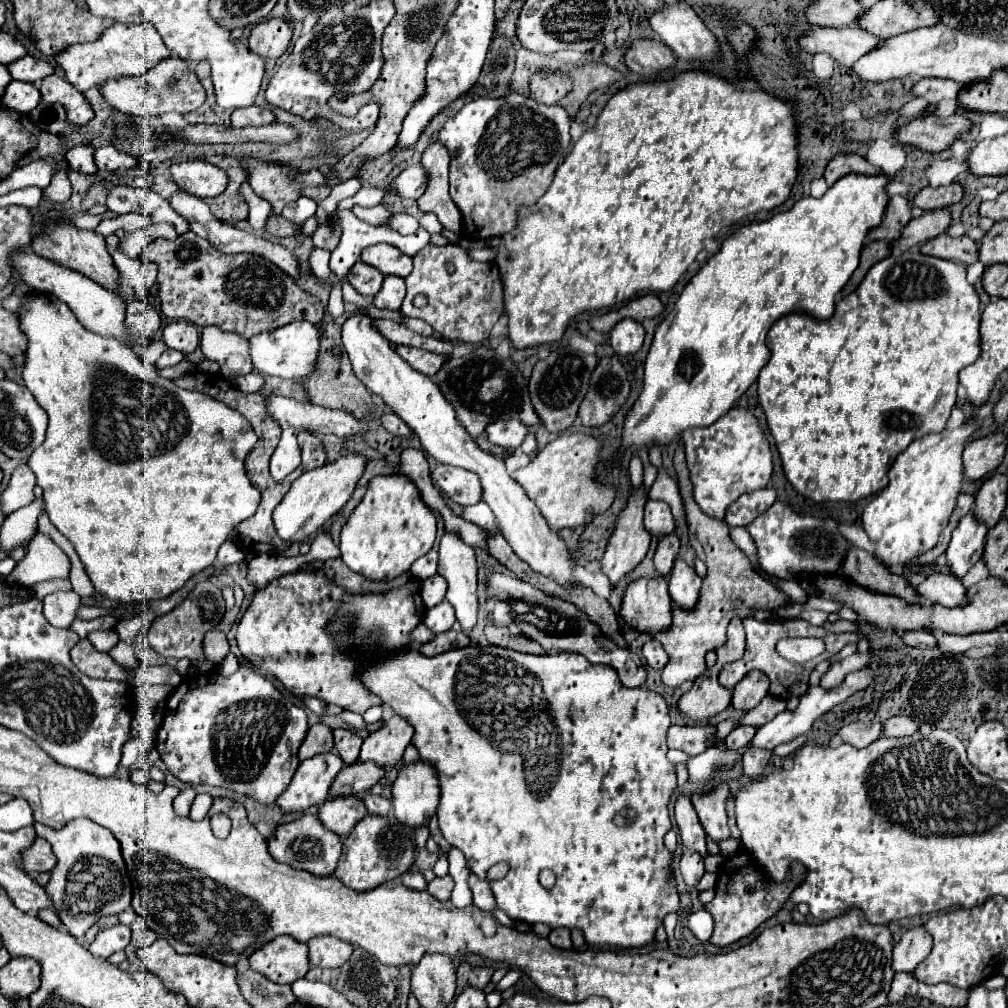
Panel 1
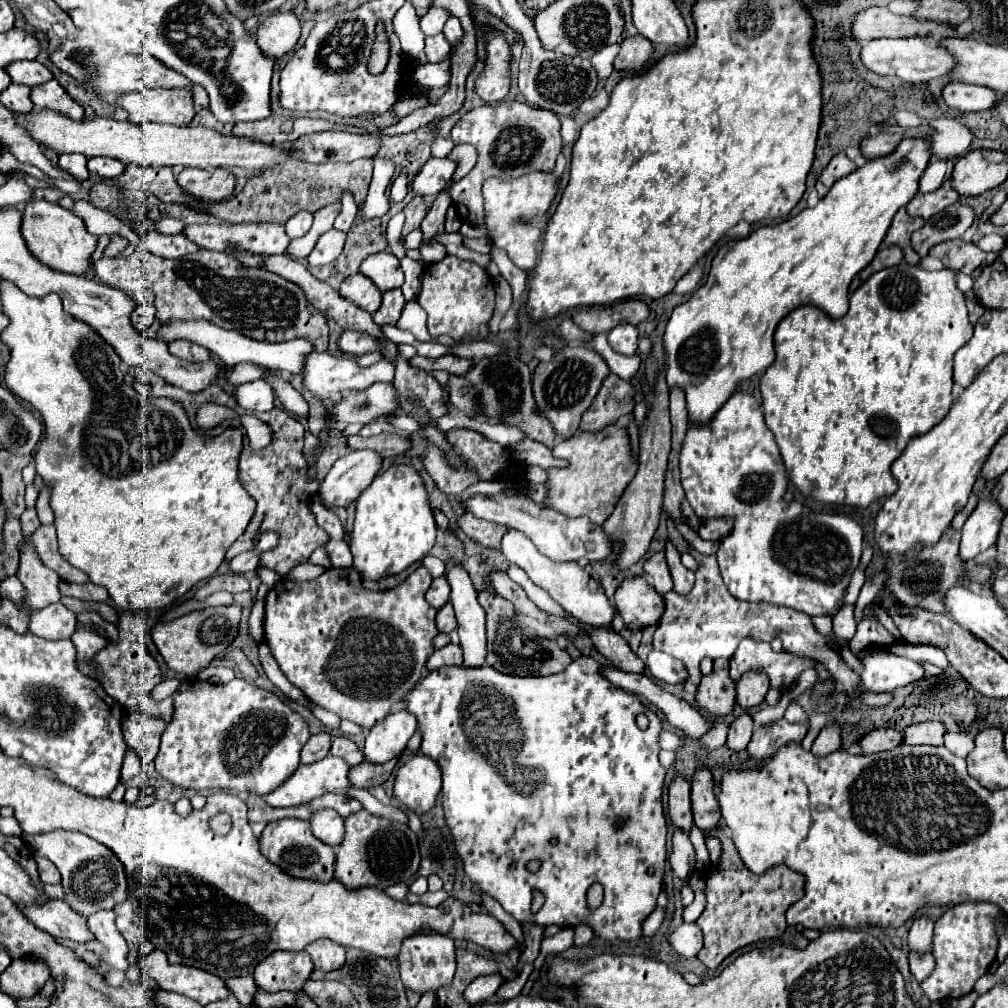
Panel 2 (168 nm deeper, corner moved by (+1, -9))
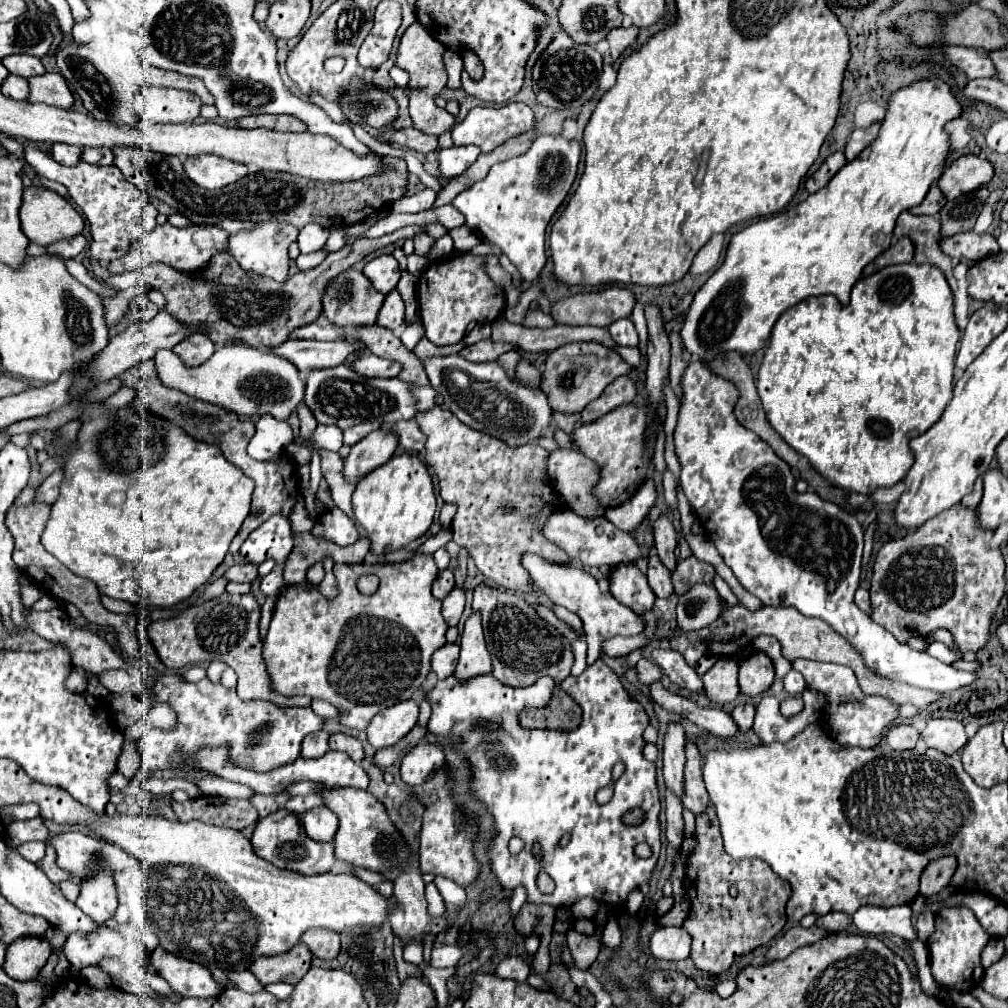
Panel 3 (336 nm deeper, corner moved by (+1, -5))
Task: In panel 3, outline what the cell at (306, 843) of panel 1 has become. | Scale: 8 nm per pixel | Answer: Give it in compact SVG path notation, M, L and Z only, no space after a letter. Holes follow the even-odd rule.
M279 809L257 821L257 827L251 837L253 849L259 857L271 861L279 869L291 869L303 875L321 875L333 867L333 843L317 843L307 837L305 829L301 829L299 817L289 813L287 809Z

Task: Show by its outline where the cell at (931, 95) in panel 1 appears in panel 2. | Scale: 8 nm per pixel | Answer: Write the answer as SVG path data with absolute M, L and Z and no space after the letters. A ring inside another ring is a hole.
M953 81L943 89L943 99L949 107L959 111L991 111L999 105L999 95L983 85Z

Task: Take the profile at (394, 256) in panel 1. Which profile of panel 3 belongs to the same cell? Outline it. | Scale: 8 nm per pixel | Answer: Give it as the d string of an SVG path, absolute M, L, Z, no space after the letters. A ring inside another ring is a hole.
M379 255L373 261L369 261L363 269L367 279L373 283L377 291L387 295L391 289L395 289L397 281L401 279L401 269L399 263L393 255Z

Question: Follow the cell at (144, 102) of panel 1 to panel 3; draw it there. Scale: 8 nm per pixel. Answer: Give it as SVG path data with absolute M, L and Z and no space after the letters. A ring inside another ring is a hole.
M151 87L133 101L135 115L151 123L191 123L199 107L201 99L195 93L159 87Z

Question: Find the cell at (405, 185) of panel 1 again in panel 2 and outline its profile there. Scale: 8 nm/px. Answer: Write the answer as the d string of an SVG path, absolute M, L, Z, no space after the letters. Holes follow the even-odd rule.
M431 157L425 163L425 167L415 175L411 187L417 195L433 195L433 193L437 195L451 181L455 169L457 169L457 161L451 161L447 157L443 159Z

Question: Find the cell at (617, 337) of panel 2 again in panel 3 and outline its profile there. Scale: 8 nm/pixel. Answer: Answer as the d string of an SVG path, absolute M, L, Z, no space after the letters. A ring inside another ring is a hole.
M621 319L621 321L615 321L611 327L609 327L609 333L613 337L613 341L617 345L625 345L625 347L637 347L639 339L637 339L637 331L635 331L635 325L631 319Z

